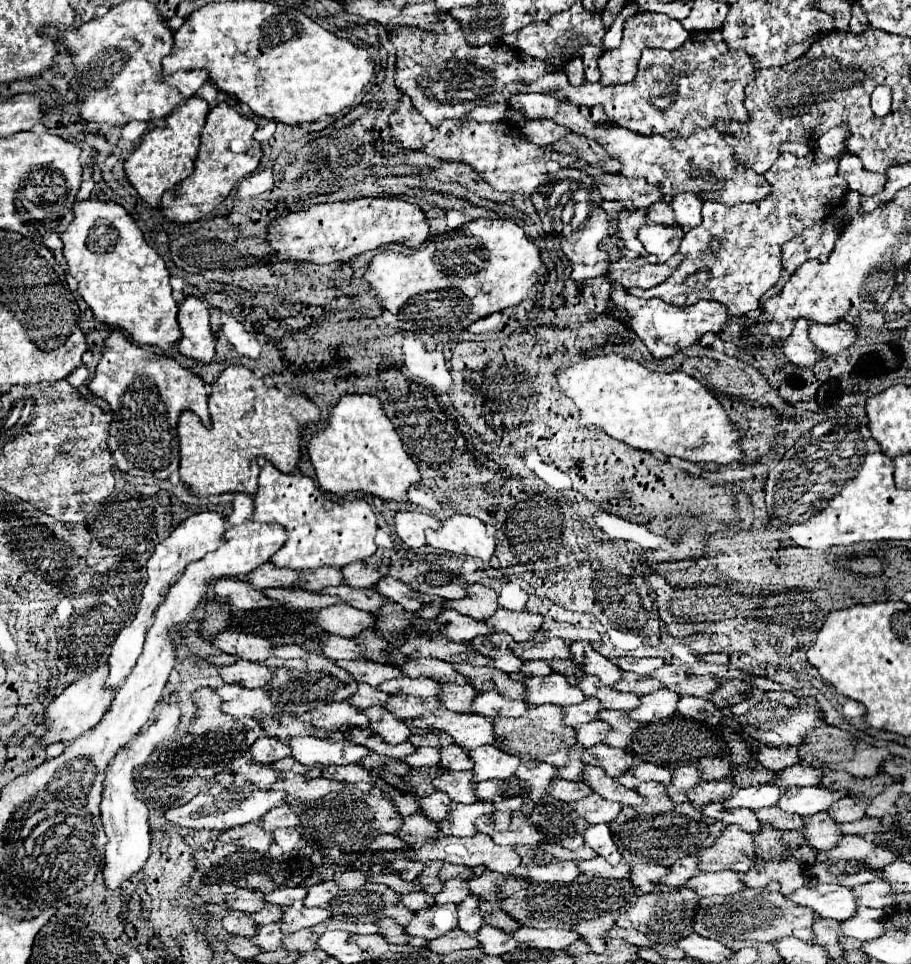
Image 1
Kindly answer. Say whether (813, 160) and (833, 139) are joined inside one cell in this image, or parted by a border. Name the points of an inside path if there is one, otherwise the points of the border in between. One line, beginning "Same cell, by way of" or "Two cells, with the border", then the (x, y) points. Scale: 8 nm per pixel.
Two cells, with the border (813, 147), (815, 151), (821, 152), (823, 155), (826, 155), (827, 158), (834, 158), (834, 156), (842, 155)

